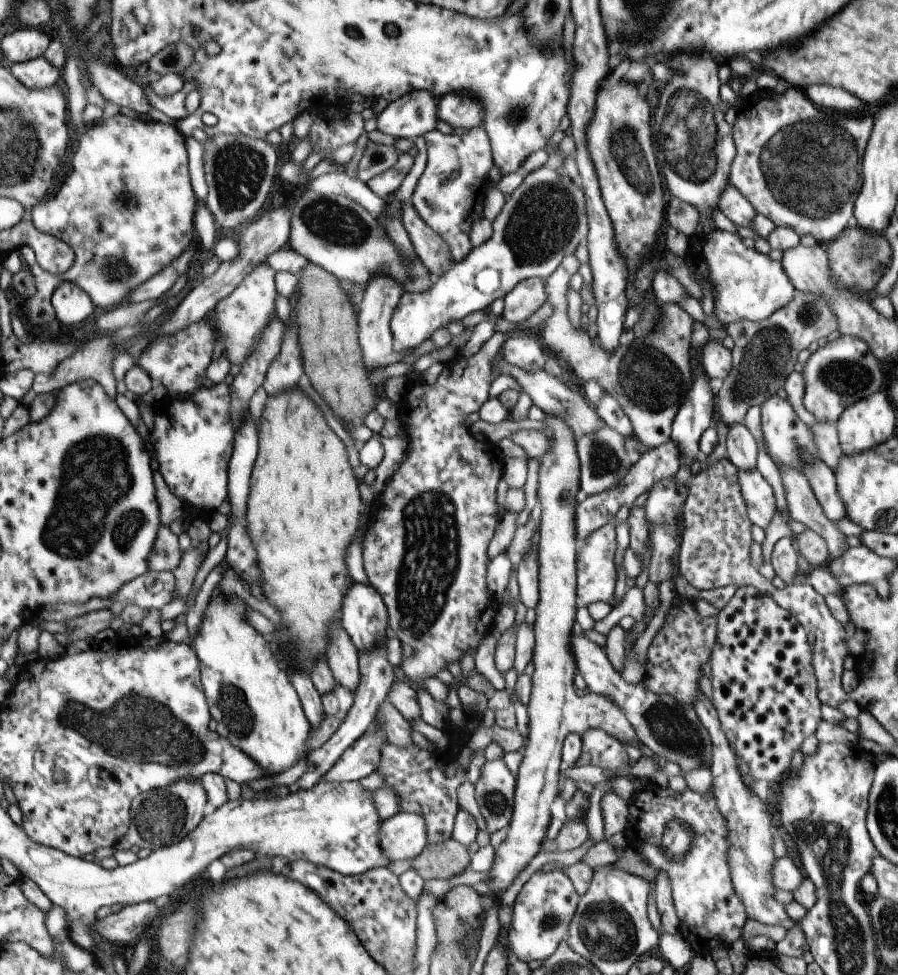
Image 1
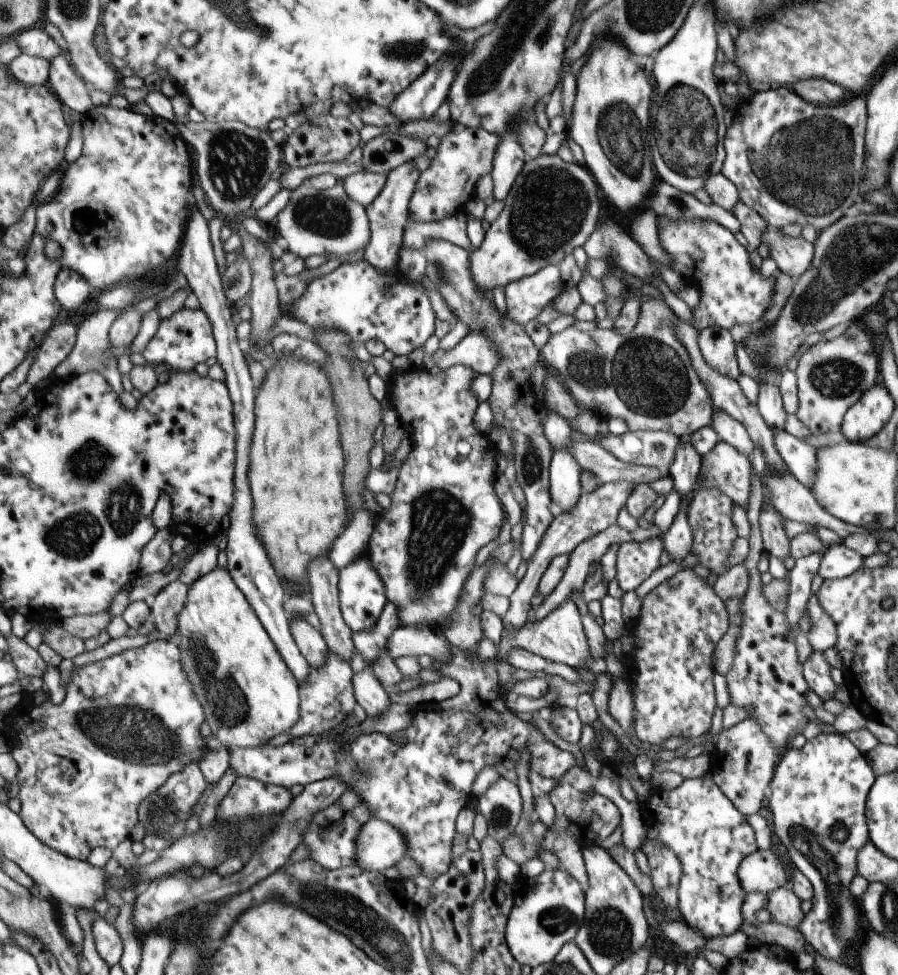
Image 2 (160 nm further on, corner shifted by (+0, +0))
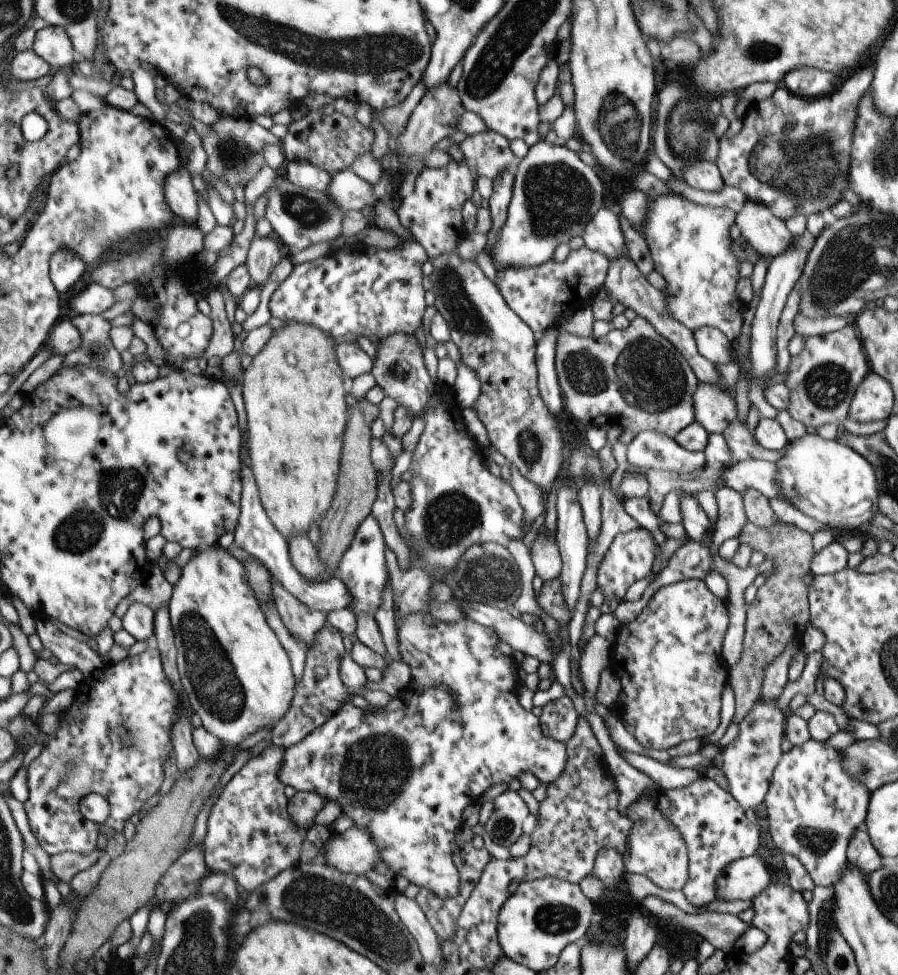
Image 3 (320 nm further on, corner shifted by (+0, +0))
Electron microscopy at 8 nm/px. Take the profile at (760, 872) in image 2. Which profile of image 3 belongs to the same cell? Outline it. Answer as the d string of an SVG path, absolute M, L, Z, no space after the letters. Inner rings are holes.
M753 854L726 864L714 880L714 895L722 901L744 901L756 897L771 878L759 856Z

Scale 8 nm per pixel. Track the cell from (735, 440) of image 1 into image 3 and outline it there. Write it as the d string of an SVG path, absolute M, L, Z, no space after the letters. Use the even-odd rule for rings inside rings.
M699 381L691 395L694 421L701 425L706 433L722 434L725 427L736 418L734 400L719 385Z

